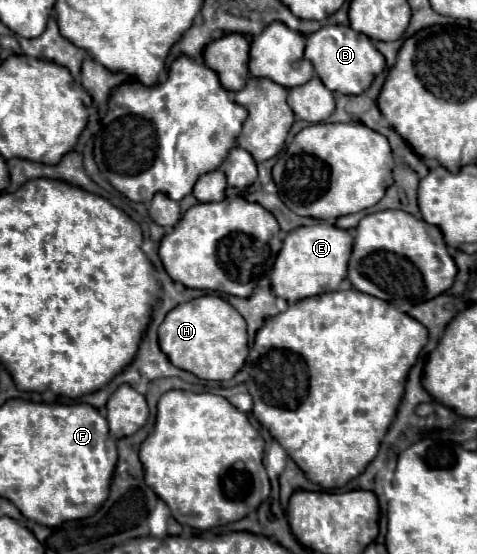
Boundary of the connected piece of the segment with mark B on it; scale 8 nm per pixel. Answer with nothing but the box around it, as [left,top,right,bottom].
[304,25,386,95]

